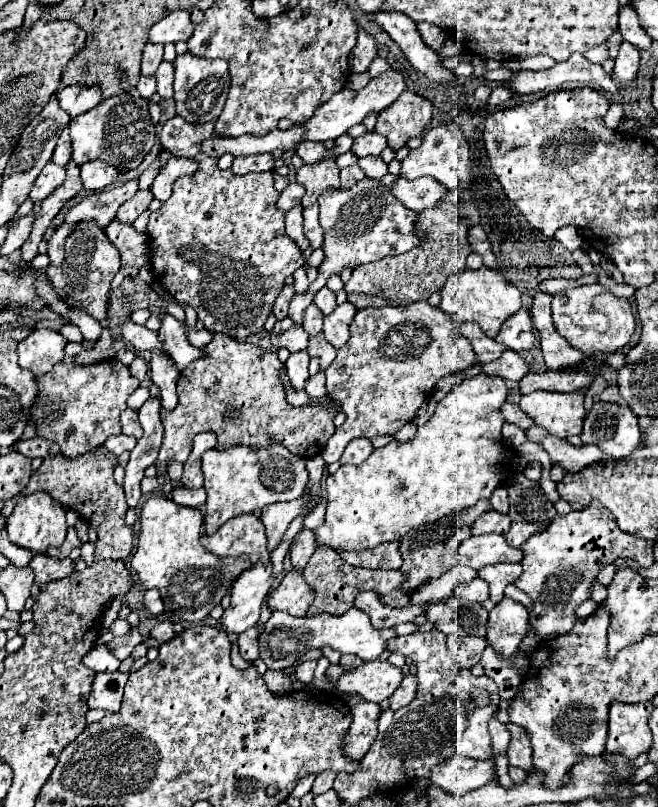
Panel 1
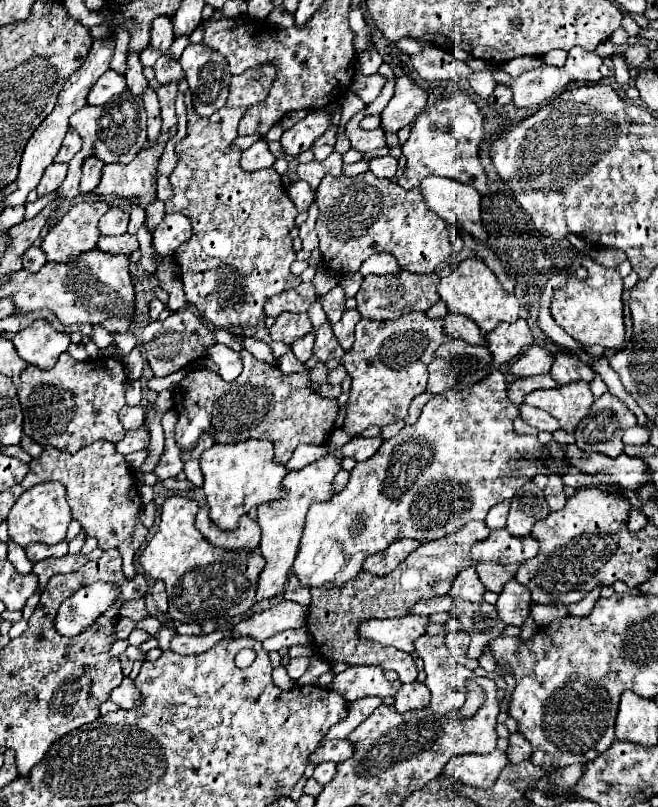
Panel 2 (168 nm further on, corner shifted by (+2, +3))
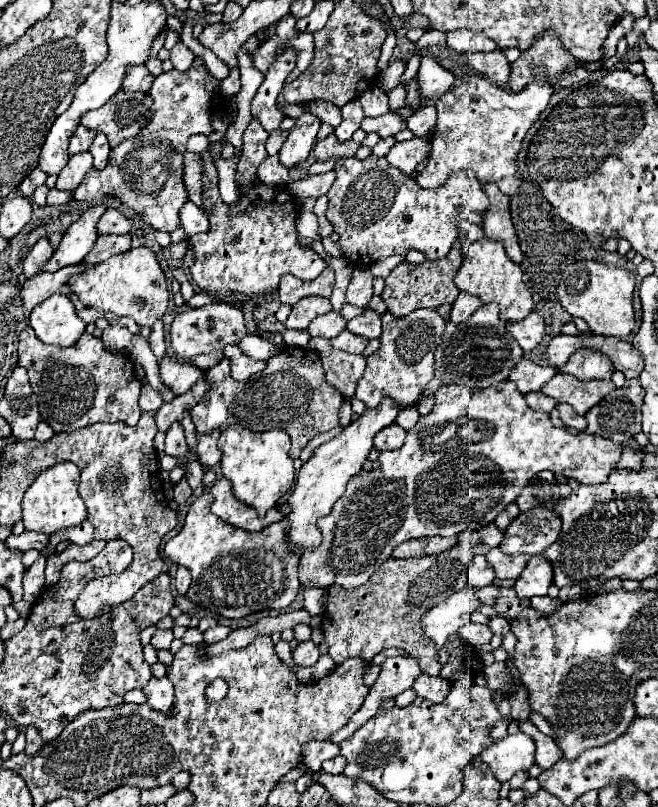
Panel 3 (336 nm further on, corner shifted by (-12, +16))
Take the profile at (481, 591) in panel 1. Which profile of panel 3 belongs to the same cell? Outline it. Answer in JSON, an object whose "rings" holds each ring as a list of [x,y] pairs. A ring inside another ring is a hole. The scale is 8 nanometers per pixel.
{"rings":[[[476,556],[468,566],[468,578],[470,586],[490,586],[494,580],[494,568],[490,568],[488,560],[484,556]]]}

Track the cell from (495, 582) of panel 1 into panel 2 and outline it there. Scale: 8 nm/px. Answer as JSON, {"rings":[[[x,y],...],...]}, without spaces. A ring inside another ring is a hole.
{"rings":[[[478,563],[476,565],[476,573],[480,577],[480,581],[484,583],[484,587],[488,591],[494,591],[494,593],[500,593],[504,583],[514,579],[516,575],[516,569],[518,569],[518,563],[512,563],[512,565],[500,565],[500,563]]]}

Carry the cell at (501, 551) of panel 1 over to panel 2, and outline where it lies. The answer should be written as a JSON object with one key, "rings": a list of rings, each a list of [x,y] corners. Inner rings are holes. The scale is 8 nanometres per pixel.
{"rings":[[[496,529],[486,541],[472,547],[472,561],[492,561],[492,563],[524,563],[538,553],[538,541],[532,535],[514,537],[506,529]]]}

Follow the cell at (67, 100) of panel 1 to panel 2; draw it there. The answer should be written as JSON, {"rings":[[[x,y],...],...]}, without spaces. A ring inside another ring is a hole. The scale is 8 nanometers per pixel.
{"rings":[[[106,71],[88,95],[88,105],[106,105],[114,95],[126,91],[126,79],[122,73]]]}

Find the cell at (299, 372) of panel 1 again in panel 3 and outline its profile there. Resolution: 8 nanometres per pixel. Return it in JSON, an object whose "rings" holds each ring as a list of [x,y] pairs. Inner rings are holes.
{"rings":[[[328,312],[328,314],[322,314],[318,316],[310,326],[308,326],[308,332],[310,336],[320,336],[320,338],[334,338],[338,336],[342,330],[346,328],[346,320],[338,314],[338,312]]]}

